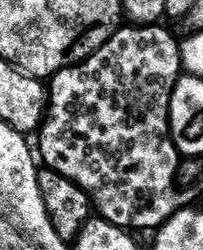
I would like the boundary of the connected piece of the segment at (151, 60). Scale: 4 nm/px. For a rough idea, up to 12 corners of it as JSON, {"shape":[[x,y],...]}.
{"shape":[[120,27],[50,78],[48,170],[100,218],[185,205],[171,96],[180,38]]}

